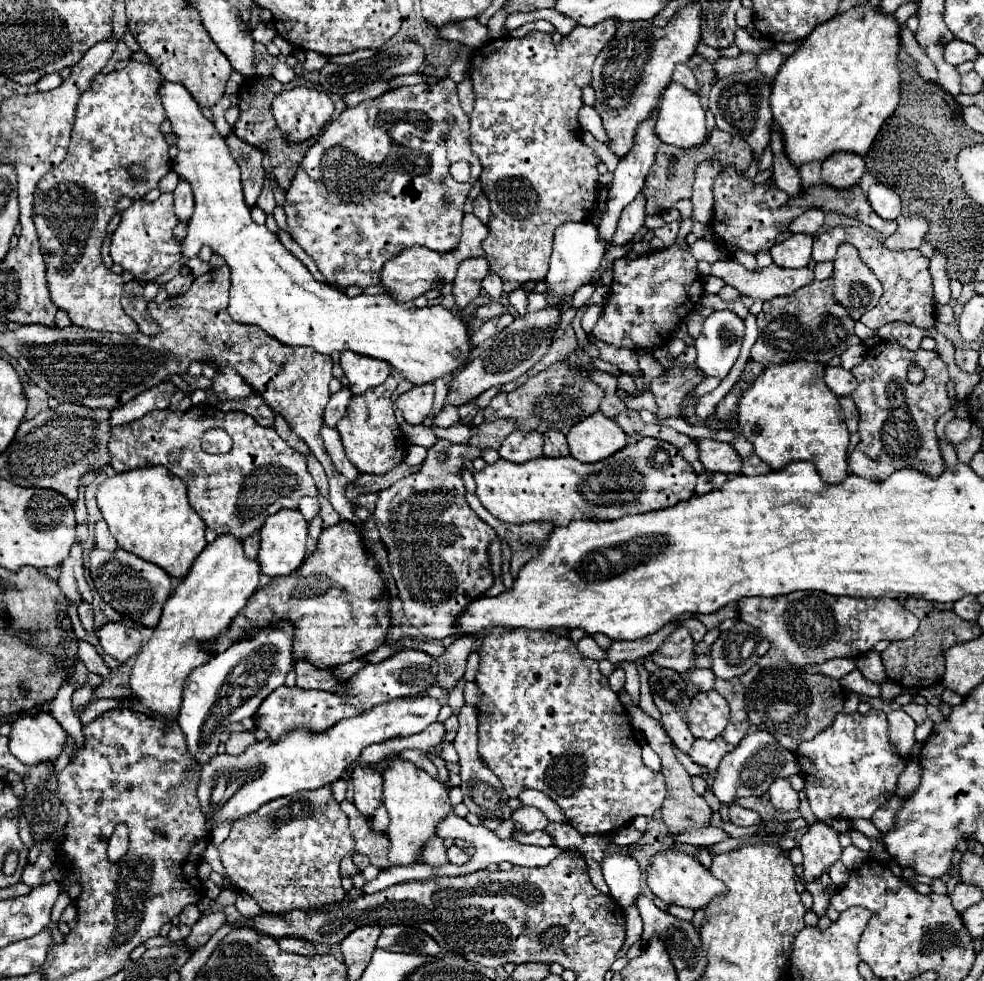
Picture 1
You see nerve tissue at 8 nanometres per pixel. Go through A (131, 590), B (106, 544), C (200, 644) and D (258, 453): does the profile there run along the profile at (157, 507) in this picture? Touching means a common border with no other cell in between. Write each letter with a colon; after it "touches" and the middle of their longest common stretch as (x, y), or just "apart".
A: touches (146, 560)
B: touches (110, 532)
C: touches (193, 561)
D: touches (173, 475)

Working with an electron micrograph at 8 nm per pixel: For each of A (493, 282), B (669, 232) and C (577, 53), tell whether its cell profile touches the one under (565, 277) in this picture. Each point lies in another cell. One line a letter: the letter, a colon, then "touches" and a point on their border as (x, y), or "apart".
A: apart
B: apart
C: touches (552, 241)

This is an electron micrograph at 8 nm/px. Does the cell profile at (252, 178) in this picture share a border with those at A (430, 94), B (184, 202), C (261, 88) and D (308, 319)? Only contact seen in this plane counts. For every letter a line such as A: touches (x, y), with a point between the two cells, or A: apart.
A: apart
B: apart
C: touches (247, 142)
D: touches (240, 173)

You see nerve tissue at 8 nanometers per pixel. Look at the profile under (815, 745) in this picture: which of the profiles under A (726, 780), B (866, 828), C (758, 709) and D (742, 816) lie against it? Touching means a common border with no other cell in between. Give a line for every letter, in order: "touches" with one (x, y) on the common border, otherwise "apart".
A: touches (797, 762)
B: touches (861, 818)
C: touches (818, 733)
D: apart

